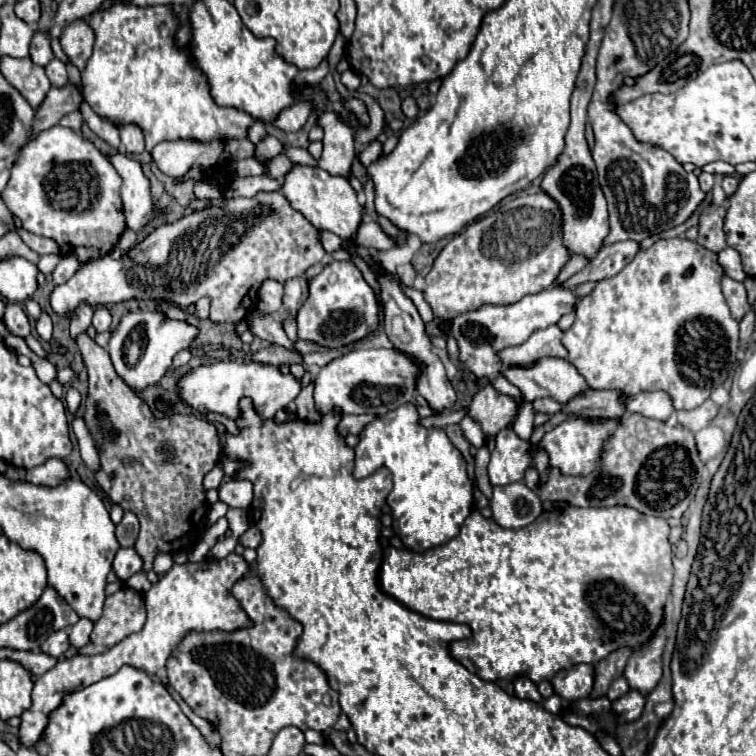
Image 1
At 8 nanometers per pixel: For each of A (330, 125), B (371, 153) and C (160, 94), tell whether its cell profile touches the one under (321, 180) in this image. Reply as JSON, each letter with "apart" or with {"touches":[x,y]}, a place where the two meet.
{"A":{"touches":[330,173]},"B":"apart","C":"apart"}

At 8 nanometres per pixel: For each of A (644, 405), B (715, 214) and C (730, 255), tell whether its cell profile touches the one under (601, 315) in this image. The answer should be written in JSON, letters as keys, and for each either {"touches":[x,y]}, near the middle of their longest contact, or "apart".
{"A":{"touches":[655,391]},"B":{"touches":[705,247]},"C":{"touches":[720,264]}}

